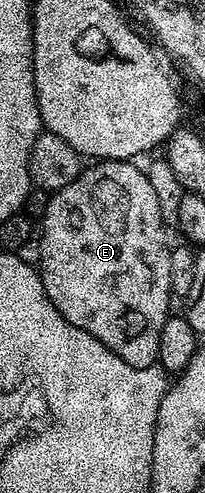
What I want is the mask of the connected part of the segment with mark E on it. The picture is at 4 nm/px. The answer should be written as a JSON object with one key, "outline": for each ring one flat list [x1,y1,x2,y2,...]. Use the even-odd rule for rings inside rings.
{"outline":[[106,159,94,162,93,167,86,166,71,185,61,191,52,192,49,204,44,215,39,220,39,238,42,245,42,257,39,264,39,274,43,281,43,289,47,289,47,297,55,305,61,316,79,329,86,330,91,337,97,338,111,349,127,365,132,367,145,367,157,363,157,350,159,349,159,333,163,329,166,319,170,318,169,294,173,291,173,259,169,256,169,243,165,240,167,224,159,209,159,197,155,197,155,189,151,189,151,181,144,170,137,168,138,164,124,159]]}

